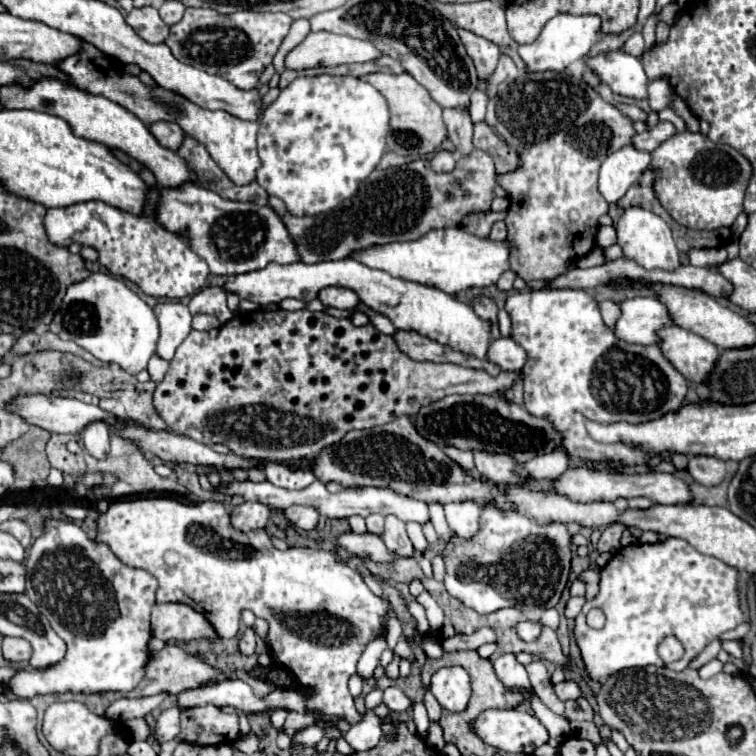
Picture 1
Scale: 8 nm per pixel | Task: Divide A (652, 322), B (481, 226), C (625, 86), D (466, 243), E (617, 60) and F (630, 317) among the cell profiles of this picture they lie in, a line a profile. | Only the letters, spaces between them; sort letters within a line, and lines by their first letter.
A F
B
C E
D

